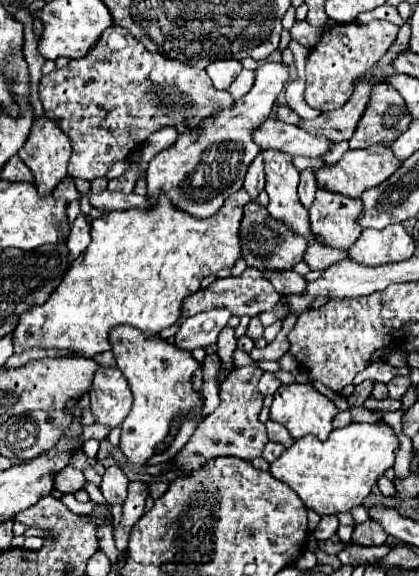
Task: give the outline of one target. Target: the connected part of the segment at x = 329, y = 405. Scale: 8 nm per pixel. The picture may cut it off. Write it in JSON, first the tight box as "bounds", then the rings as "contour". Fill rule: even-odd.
{"bounds":[270,383,338,441],"contour":[[[304,383],[282,385],[274,393],[274,401],[270,405],[270,419],[280,423],[280,425],[284,425],[294,439],[300,439],[300,437],[312,433],[320,441],[324,441],[330,435],[330,431],[332,431],[332,419],[334,419],[336,413],[338,413],[338,409],[328,397],[318,393],[312,385],[304,385]]]}

